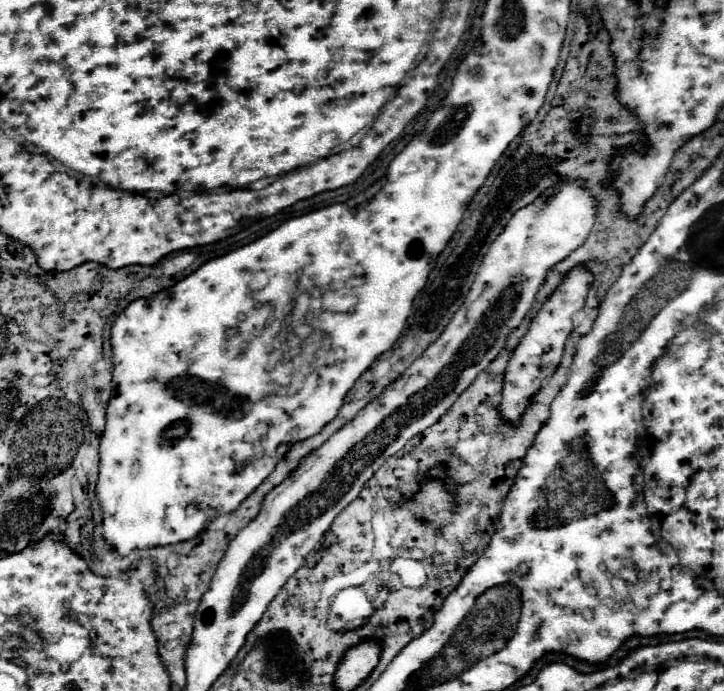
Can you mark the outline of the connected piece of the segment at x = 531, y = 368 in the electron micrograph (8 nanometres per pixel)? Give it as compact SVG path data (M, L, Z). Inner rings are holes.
M580 263L576 267L572 267L560 281L560 285L554 289L552 295L548 295L548 299L544 301L544 305L540 307L540 311L536 313L536 317L532 317L528 331L524 333L524 337L520 339L520 343L516 345L506 373L504 373L504 385L502 385L502 399L498 403L498 415L504 423L518 427L522 421L524 411L530 407L532 397L538 393L538 389L542 389L542 381L546 377L550 377L560 361L562 361L562 353L564 353L564 345L574 329L572 323L572 315L580 309L584 309L586 305L586 295L592 287L594 275L592 271Z

